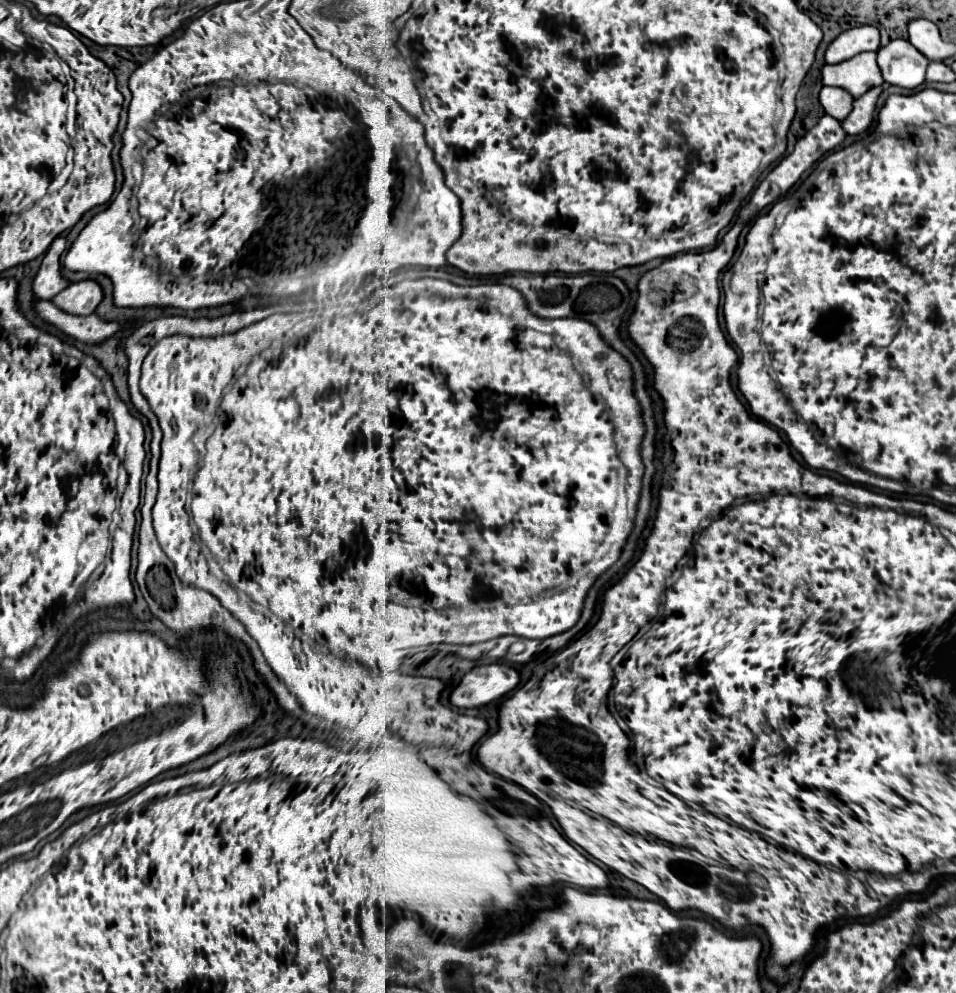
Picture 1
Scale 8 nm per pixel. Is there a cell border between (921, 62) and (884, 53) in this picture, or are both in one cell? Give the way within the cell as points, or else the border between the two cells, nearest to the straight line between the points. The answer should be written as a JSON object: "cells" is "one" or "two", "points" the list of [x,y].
{"cells":"one","points":[[910,53]]}

